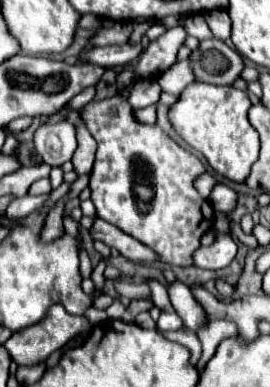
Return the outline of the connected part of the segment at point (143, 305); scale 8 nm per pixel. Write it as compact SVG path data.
M139 298L139 300L131 300L131 304L127 306L127 312L129 312L133 318L137 318L137 314L147 312L147 310L151 310L151 308L153 308L153 300L151 300L151 298Z

